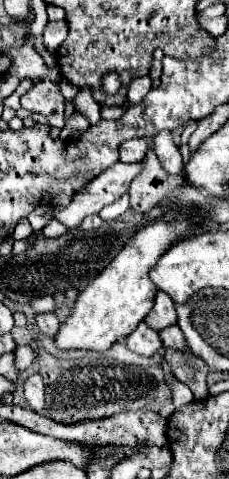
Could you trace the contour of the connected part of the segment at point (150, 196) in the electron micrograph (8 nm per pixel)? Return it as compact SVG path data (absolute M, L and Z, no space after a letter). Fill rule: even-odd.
M149 143L149 151L143 159L143 169L129 187L131 209L137 213L149 213L159 205L161 199L165 199L165 195L169 195L169 191L175 191L177 187L181 187L181 183L183 183L183 177L167 175L163 171L153 151L153 143Z

